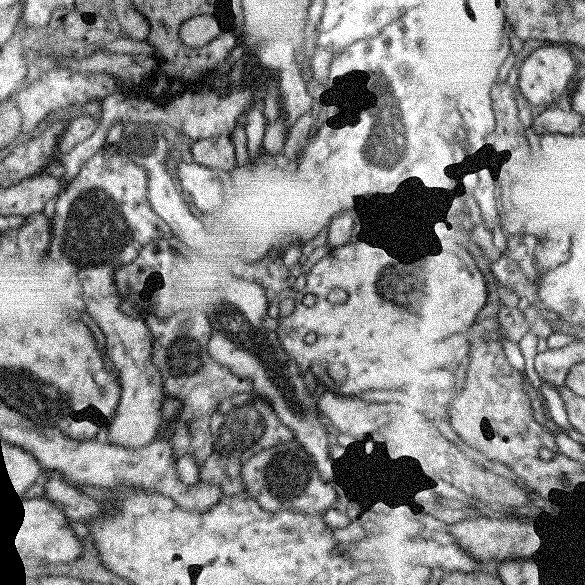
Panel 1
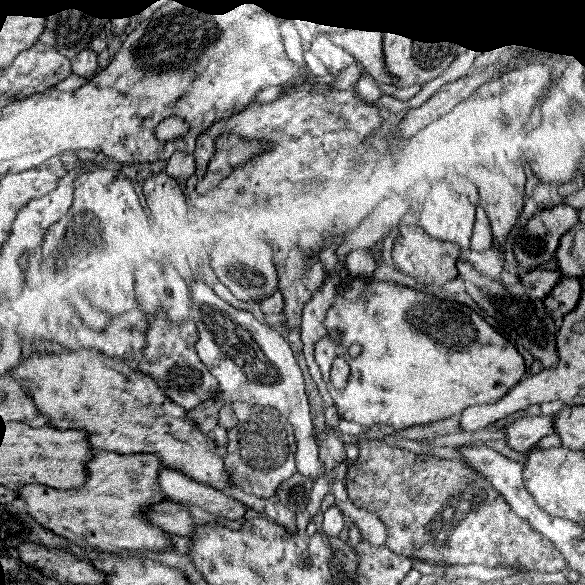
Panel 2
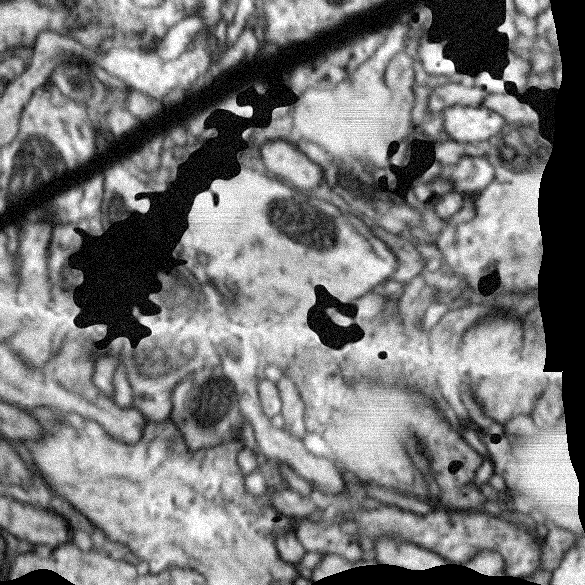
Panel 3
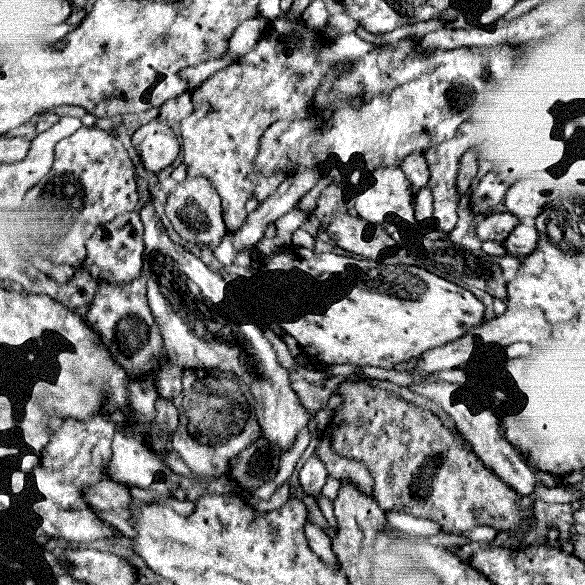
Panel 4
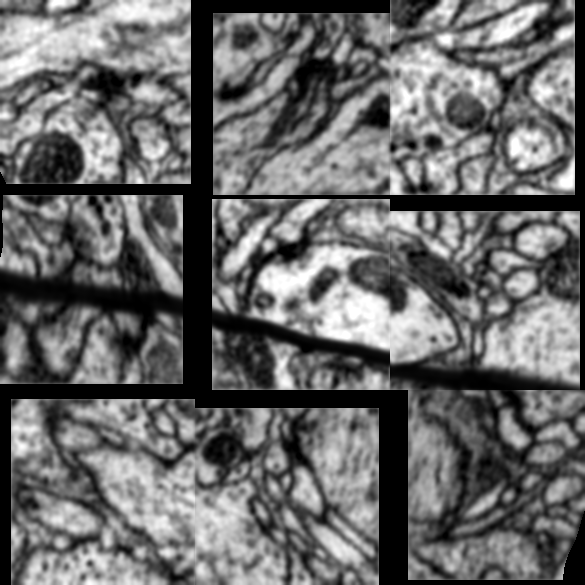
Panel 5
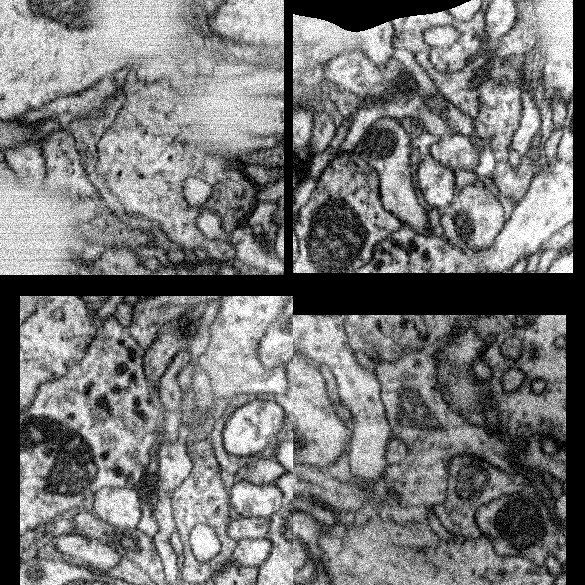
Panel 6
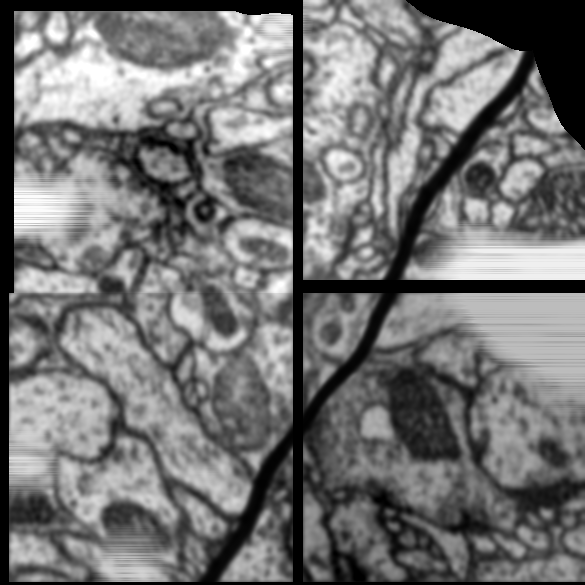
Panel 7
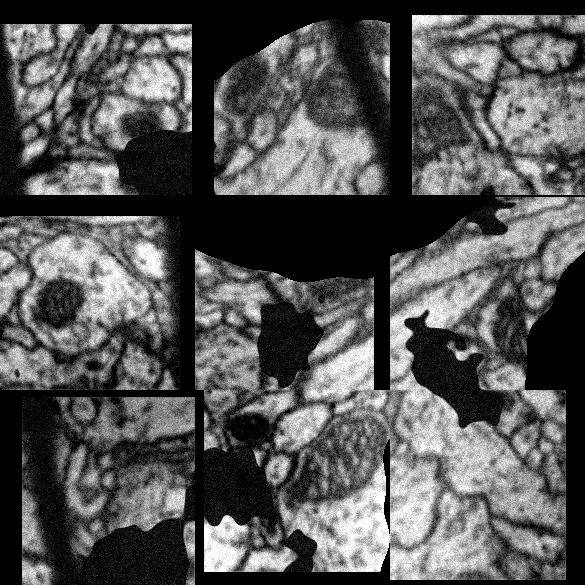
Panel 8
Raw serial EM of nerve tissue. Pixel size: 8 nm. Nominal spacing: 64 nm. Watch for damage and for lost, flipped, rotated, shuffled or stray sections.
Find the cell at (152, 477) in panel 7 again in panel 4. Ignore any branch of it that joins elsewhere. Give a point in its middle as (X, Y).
(53, 498)

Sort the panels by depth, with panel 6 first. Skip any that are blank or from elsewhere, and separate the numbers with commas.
6, 1, 3, 5, 4, 2, 8, 7

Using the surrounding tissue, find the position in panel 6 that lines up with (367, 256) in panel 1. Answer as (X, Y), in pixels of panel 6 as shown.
(51, 575)

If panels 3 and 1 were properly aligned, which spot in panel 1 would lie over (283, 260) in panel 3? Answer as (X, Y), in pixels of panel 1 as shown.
(388, 327)

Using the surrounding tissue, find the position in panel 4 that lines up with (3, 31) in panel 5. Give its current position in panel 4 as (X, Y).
(15, 63)

